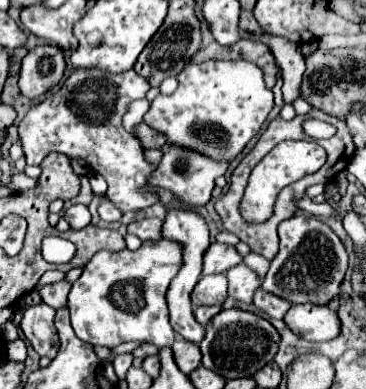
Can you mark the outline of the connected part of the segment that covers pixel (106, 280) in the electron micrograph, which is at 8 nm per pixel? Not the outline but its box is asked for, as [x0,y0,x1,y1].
[69,238,181,348]

